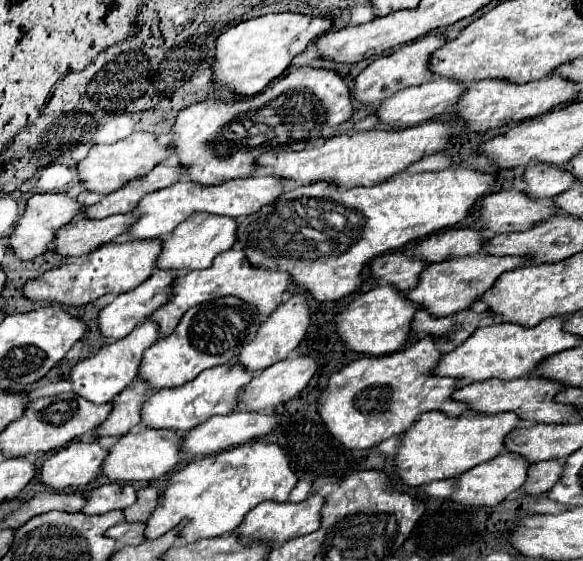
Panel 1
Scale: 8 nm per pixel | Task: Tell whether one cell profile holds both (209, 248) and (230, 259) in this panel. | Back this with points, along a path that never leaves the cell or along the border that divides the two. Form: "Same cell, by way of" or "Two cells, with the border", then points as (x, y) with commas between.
Two cells, with the border (178, 273), (210, 268), (215, 258), (221, 252), (235, 247)

